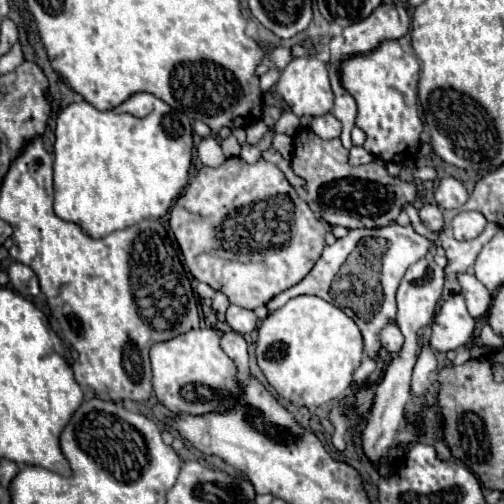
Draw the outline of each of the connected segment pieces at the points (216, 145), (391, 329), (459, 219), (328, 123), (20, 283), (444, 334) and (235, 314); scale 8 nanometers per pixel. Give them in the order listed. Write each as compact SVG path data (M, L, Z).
M208 136L208 138L204 138L202 142L200 142L200 146L198 146L198 158L202 160L202 164L206 164L206 166L220 166L224 160L226 160L226 156L222 154L222 148L220 148L220 142L218 142L218 138L214 138L214 136Z
M388 324L382 332L380 332L380 340L382 340L382 346L390 352L390 354L398 354L402 344L404 344L404 336L400 332L400 328L396 324Z
M462 212L452 220L452 232L456 240L472 240L486 226L486 218L480 212Z
M324 114L324 116L316 116L316 118L304 116L300 120L302 120L304 128L314 130L320 138L326 138L326 140L328 138L338 138L340 132L342 132L340 120L336 120L336 116L332 116L332 114Z
M10 264L6 268L8 276L10 276L10 284L16 292L20 294L26 294L26 296L38 296L40 294L40 286L38 286L38 278L36 274L32 272L32 268L24 266L24 264Z
M454 294L440 306L440 312L434 318L430 344L434 350L440 350L440 352L466 346L472 338L474 326L476 322L466 310L464 296Z
M232 304L226 310L226 322L228 322L228 326L234 332L238 332L238 334L250 334L250 332L254 332L258 318L254 316L252 310L244 310L244 308Z

